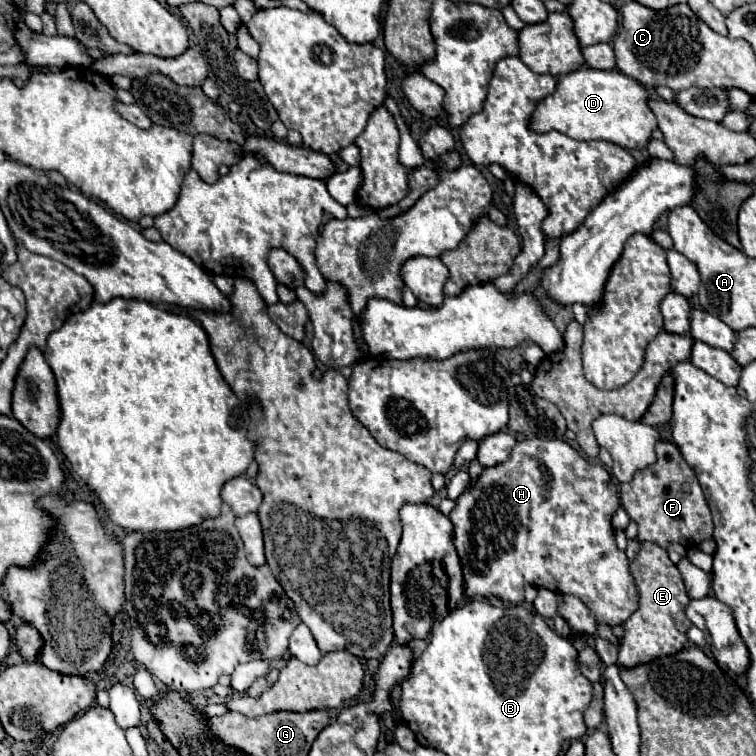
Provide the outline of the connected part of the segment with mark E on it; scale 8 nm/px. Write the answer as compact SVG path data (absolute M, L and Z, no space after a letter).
M642 544L640 554L630 562L630 570L632 570L632 576L636 578L636 584L638 584L638 590L640 590L640 608L624 622L626 634L620 640L620 654L618 654L618 666L624 666L624 668L634 668L634 666L646 664L646 662L650 662L654 658L670 656L674 652L680 652L682 648L689 645L686 633L692 626L685 614L686 604L690 602L690 598L686 594L682 576L680 576L678 568L676 568L676 564L668 558L668 552L662 546L658 546L658 544Z

